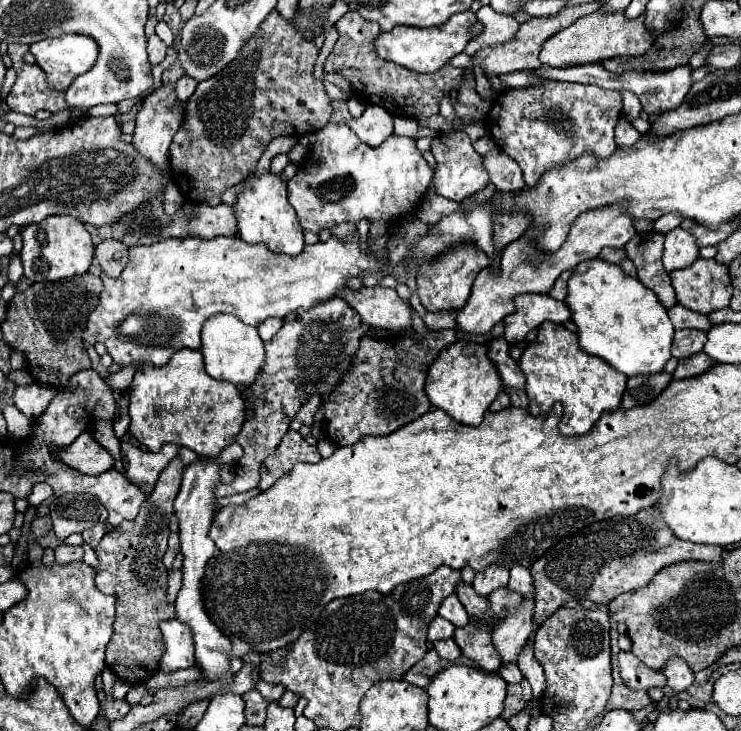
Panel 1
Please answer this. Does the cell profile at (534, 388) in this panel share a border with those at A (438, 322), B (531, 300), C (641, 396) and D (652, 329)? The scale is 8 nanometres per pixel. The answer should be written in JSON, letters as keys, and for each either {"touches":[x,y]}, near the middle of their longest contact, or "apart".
{"A":"apart","B":{"touches":[551,321]},"C":{"touches":[624,392]},"D":{"touches":[599,357]}}

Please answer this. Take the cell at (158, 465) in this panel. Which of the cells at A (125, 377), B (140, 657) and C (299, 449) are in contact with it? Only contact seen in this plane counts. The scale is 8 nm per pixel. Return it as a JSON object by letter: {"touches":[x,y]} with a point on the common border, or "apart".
{"A":"apart","B":{"touches":[163,469]},"C":"apart"}

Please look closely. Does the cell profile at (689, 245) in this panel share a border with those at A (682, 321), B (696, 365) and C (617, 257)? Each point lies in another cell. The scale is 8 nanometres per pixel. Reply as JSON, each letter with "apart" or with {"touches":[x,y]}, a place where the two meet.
{"A":"apart","B":"apart","C":"apart"}

